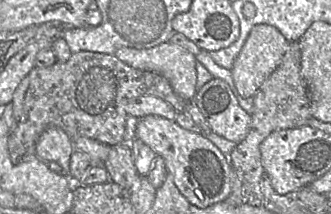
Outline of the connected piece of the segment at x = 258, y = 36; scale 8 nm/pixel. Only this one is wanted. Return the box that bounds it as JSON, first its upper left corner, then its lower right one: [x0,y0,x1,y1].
[231,25,288,98]

